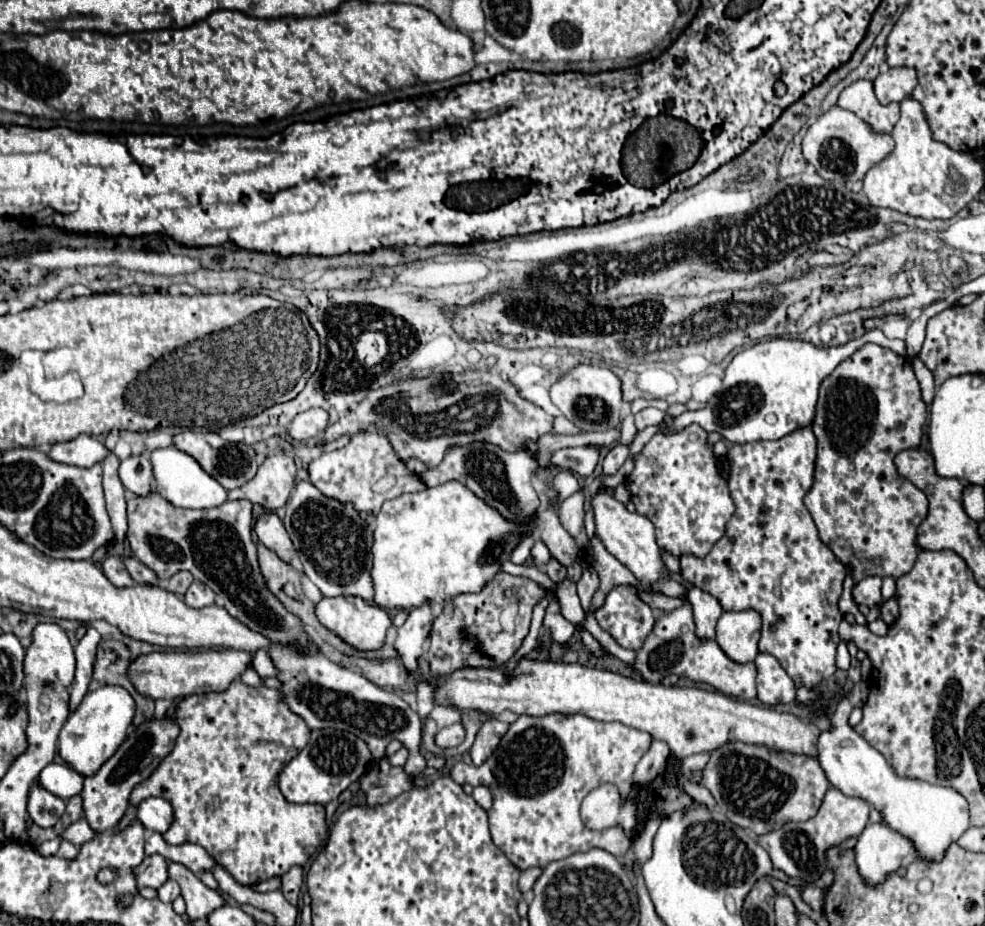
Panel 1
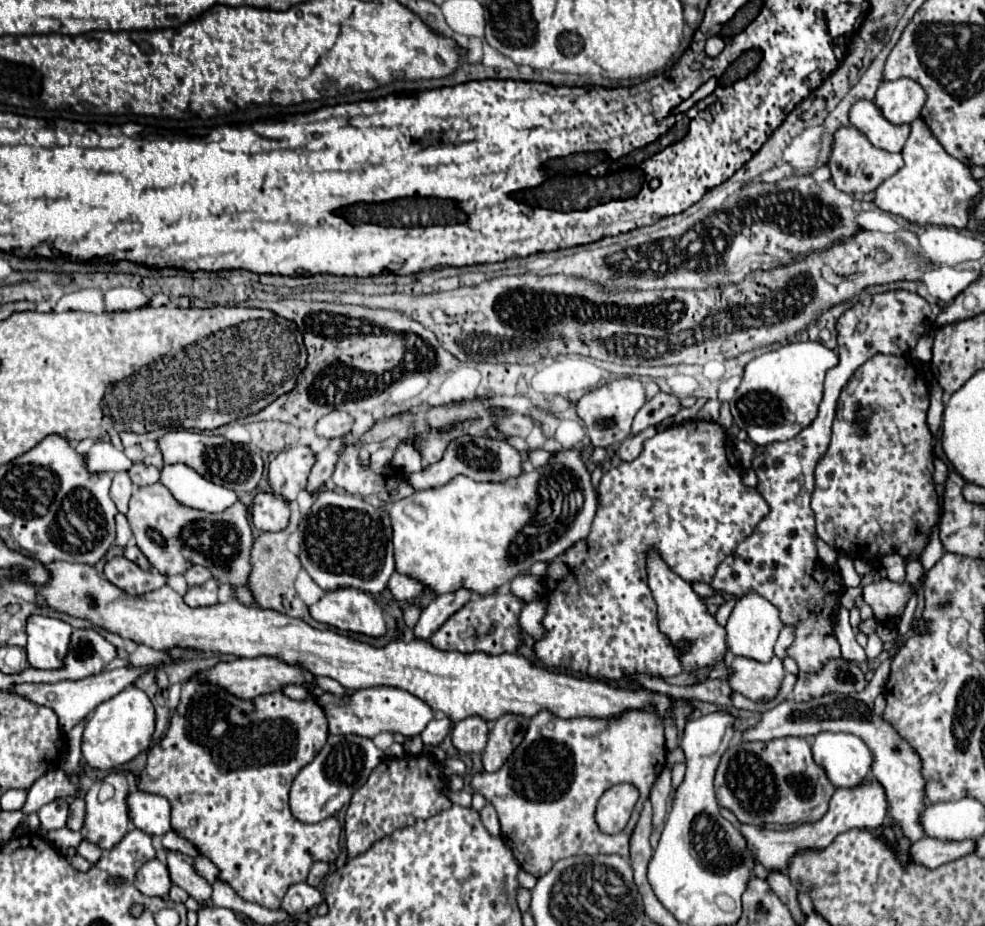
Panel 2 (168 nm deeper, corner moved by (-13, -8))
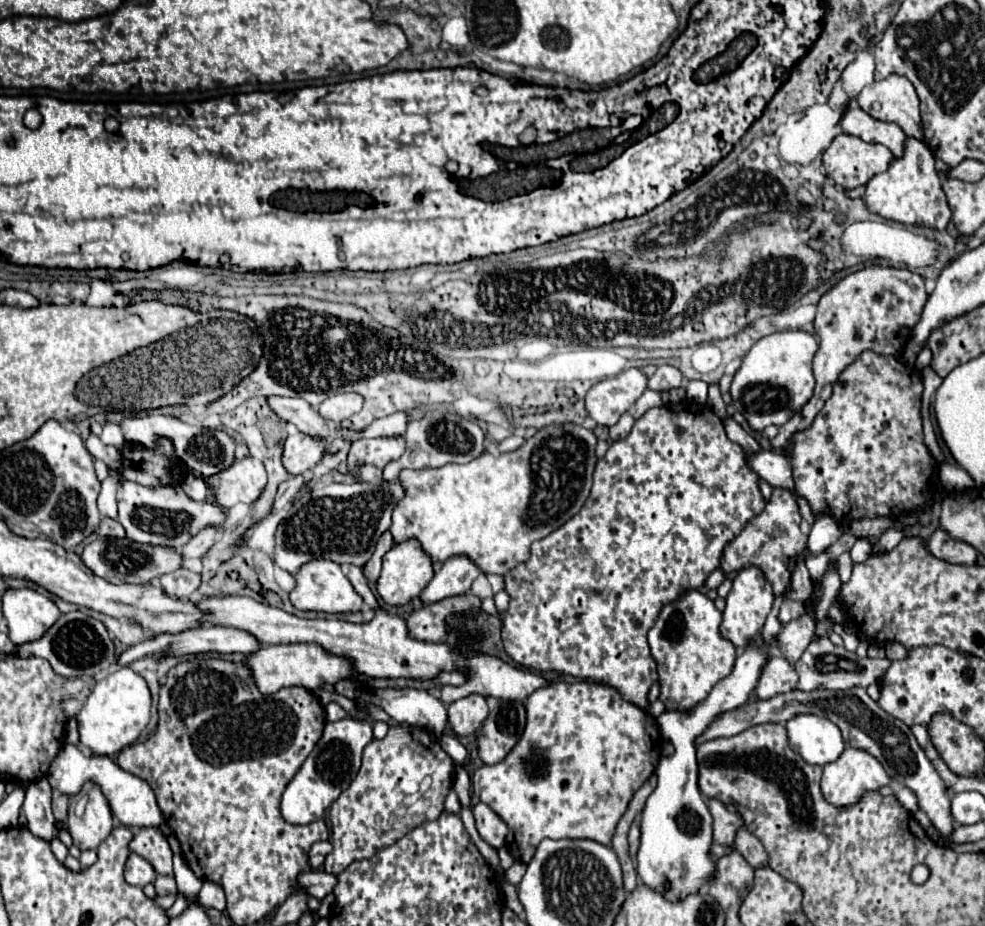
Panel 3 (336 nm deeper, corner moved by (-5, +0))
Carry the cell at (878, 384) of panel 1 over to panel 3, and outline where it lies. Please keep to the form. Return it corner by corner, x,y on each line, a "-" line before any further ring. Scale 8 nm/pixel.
864,351
850,367
846,367
842,371
842,375
838,377
838,381
834,383
834,391
832,397
824,403
822,411
816,415
816,419
812,421
812,425
804,431
796,431
790,439
790,449
786,449
786,459
792,465
792,473
794,473
794,483
796,483
796,491
798,495
802,495
814,513
826,513
832,515
840,525
848,525
852,519
860,519
860,517
876,517
876,515
896,515
896,507
898,507
898,515
904,515
906,511
920,507
922,503
926,503
932,497
932,485
934,481
938,481
938,467
934,457
930,455
928,447
924,445
924,435
922,435
922,377
916,369
910,369
906,365
902,365
896,357
892,355
874,355
874,351

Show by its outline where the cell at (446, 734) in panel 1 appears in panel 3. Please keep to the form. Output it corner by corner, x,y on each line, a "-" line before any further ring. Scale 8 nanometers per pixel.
472,693
454,701
448,707
448,723
458,735
476,733
488,715
488,703
484,695

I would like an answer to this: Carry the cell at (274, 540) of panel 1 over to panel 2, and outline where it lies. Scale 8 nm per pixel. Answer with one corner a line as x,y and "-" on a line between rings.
260,493
254,497
252,505
252,523
260,531
282,531
288,527
290,509
284,499
278,499
274,493

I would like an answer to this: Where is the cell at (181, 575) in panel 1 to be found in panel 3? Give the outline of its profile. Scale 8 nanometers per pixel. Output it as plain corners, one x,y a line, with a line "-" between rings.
206,525
204,529
200,529
180,551
184,555
184,559
200,559
218,539
220,529
214,525

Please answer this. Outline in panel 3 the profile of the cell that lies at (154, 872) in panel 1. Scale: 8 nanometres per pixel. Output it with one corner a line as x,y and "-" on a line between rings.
130,853
128,861
126,861
126,869
124,869
124,879
130,885
144,887
144,885
148,885
156,879
156,871
144,857
140,857
136,853

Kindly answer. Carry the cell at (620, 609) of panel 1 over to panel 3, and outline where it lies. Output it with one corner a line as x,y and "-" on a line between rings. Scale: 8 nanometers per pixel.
680,401
676,405
648,409
640,419
636,419
628,437
614,441
610,449
606,451
606,455
596,463
594,483
584,507
572,519
568,519
562,527
558,527
544,539
534,541
530,559
504,575
504,591
510,595
510,607
504,615
502,641
504,641
504,649
508,657
522,667
530,667
538,671
558,671
558,673
566,673
578,679
594,679
598,683
610,685
626,701
646,709
648,689
658,679
658,673
654,671
654,659
650,655
650,647
646,641
646,633
654,625
654,619
658,617
658,613
662,611
666,603
672,603
680,599
686,591
698,589
704,585
706,577
714,569
720,567
724,547
746,527
746,523
750,523
754,517
758,517
764,511
764,497
760,493
758,483
760,483
760,475
748,467
748,459
742,447
738,447
726,437
724,423
712,411
710,405

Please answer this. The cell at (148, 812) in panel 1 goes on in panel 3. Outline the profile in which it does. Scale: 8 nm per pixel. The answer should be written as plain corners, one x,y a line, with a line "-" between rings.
76,745
62,747
62,751
56,755
54,763
50,765
46,779
52,785
52,789
58,789
60,793
64,793
68,797
78,795
86,781
100,785
100,789
112,809
112,815
118,817
126,827
160,827
164,823
162,811
158,813
158,803
156,803
154,791
150,789
150,785
144,779
138,779
136,775
122,771
108,757
86,757

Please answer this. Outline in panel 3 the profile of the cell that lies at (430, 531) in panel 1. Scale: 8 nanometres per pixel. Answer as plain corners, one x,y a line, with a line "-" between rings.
562,423
538,429
534,437
526,439
510,453
482,453
470,463
448,463
438,469
402,469
400,481
406,487
406,495
398,501
398,507
392,513
390,531
394,539
408,539
414,535
436,563
444,563
450,555
466,555
478,563
480,571
506,575
506,571
530,557
530,545
536,539
550,535
582,509
582,503
588,499
592,473
598,461
594,451
596,443
598,439
592,429
576,423

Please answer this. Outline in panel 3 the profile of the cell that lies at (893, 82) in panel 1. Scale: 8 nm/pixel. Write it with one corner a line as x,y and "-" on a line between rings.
890,75
866,85
858,95
858,105
878,121
890,121
902,127
912,139
922,139
920,101
914,85
902,75

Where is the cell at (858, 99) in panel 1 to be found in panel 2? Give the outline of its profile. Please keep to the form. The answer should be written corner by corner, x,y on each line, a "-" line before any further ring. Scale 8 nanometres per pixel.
860,99
852,105
850,123
858,127
870,139
872,145
886,151
902,151
910,133
910,127
906,123
902,125
890,123
876,107
876,103
866,99

